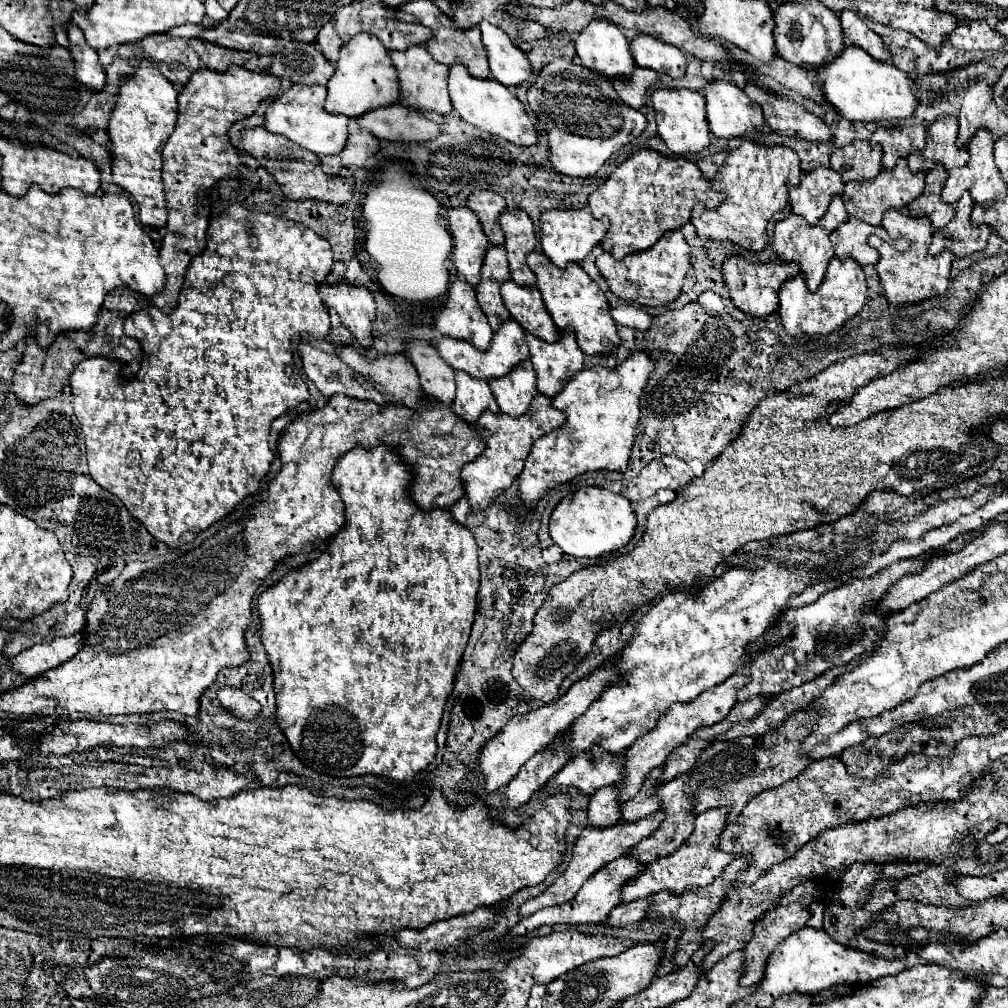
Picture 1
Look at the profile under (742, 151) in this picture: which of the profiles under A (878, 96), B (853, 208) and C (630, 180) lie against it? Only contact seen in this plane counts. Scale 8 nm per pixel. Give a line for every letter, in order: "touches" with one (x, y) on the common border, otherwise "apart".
A: apart
B: apart
C: touches (718, 192)

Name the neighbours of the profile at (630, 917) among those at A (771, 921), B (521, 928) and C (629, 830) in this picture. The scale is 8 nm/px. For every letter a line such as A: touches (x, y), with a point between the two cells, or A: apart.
A: apart
B: touches (611, 910)
C: apart

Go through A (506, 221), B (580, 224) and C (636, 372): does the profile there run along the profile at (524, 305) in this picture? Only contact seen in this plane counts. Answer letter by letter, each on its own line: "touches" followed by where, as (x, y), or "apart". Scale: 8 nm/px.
A: touches (519, 284)
B: apart
C: apart

